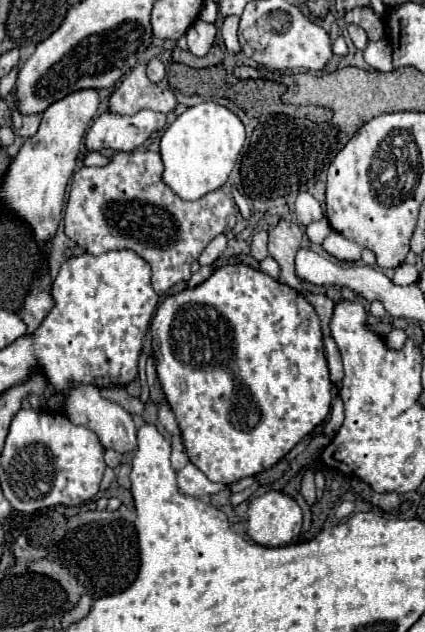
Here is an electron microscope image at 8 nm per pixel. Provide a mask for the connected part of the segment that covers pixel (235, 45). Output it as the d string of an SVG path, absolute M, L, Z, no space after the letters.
M227 17L223 21L223 27L221 27L223 41L225 41L225 47L227 47L229 53L239 53L241 51L239 39L237 39L237 27L239 27L239 17Z

